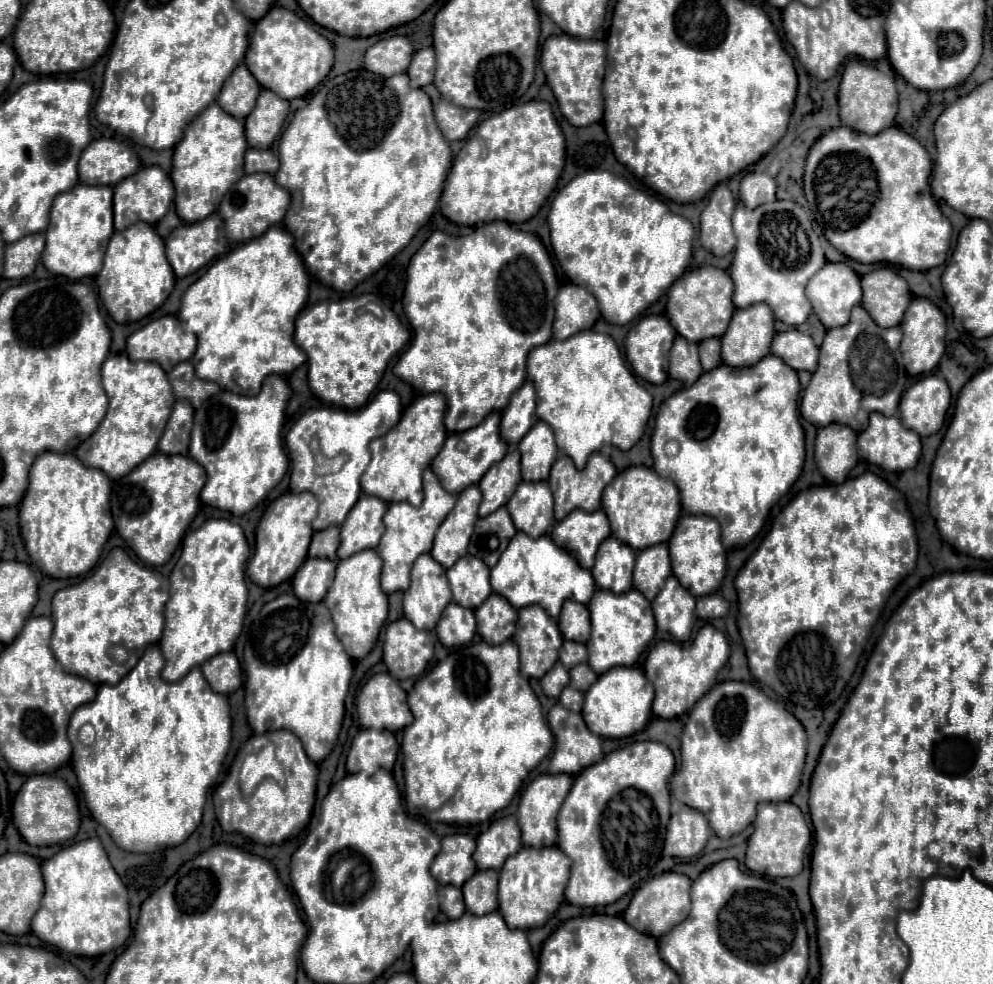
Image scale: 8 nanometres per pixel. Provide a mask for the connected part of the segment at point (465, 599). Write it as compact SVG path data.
M473 555L461 557L451 569L447 569L449 585L453 591L453 601L461 607L477 609L489 595L489 567Z

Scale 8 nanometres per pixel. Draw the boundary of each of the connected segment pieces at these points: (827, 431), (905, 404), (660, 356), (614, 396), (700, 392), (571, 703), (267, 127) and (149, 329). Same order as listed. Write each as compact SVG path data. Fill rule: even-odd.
M839 423L819 429L815 439L815 461L827 481L843 483L857 465L857 433Z
M927 375L919 379L899 403L901 423L921 437L933 435L941 429L951 403L949 385L941 375Z
M665 315L643 317L625 339L625 353L633 371L649 383L663 383L667 379L667 355L673 339L675 329Z
M589 329L565 341L551 339L549 343L535 347L529 353L527 375L529 381L537 387L537 417L553 427L557 447L573 459L577 469L585 467L587 457L591 453L597 453L603 445L615 445L621 451L629 451L641 439L645 425L651 417L651 395L645 387L637 383L635 375L625 365L617 343L605 333L595 333Z
M767 355L765 359L761 359L753 367L735 369L735 367L729 367L729 365L719 365L713 371L703 373L701 379L697 379L697 383L693 383L691 387L671 395L667 401L661 403L661 407L657 411L655 429L653 429L653 435L651 435L651 455L653 455L653 461L655 461L653 469L665 479L673 479L673 483L679 487L681 505L683 505L685 513L689 513L689 515L711 515L721 523L721 540L727 550L747 545L761 531L771 507L789 491L789 487L801 475L803 461L805 461L805 435L803 435L803 427L799 425L799 417L797 417L799 389L801 387L799 387L797 371L793 371L791 367L785 367L783 359L777 359L777 355ZM669 445L675 445L675 451L671 451Z
M565 687L565 691L561 693L559 697L559 703L569 709L569 711L577 711L581 713L581 707L583 707L583 693L573 689L573 687Z
M263 89L257 99L257 107L245 119L245 135L249 147L269 149L281 133L287 113L289 101L281 99L269 89Z
M165 315L159 317L151 323L147 323L145 327L141 327L139 331L135 331L129 339L127 339L125 352L129 359L133 361L155 361L159 363L167 373L181 361L191 361L193 355L197 351L197 337L195 331L187 331L185 327L179 325L177 317L173 315Z

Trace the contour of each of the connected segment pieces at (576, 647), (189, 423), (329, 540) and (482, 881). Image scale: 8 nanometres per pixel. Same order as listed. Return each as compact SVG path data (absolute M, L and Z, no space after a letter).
M565 641L563 647L561 647L561 655L559 655L559 661L571 669L579 663L587 663L587 649L585 645L581 643L575 643L575 641Z
M177 401L157 449L161 453L187 455L191 427L193 427L193 407L187 401Z
M327 527L325 531L317 531L313 535L311 547L309 547L309 557L319 557L319 559L337 559L337 547L339 547L339 527Z
M489 869L489 871L477 871L477 875L473 875L469 883L465 883L463 895L469 913L485 915L497 909L497 879L499 873Z

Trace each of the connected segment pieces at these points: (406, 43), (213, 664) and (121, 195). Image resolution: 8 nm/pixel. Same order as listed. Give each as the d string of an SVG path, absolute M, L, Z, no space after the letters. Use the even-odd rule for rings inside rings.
M395 35L377 41L365 53L365 69L381 77L405 73L413 57L413 45L407 37Z
M221 653L201 665L201 671L213 691L231 695L241 687L241 667L233 653Z
M157 165L141 167L135 175L131 175L129 179L123 179L113 191L115 191L113 213L115 213L115 229L117 231L123 231L125 227L133 225L137 221L155 225L167 213L167 209L173 201L173 183L171 183L169 175Z

